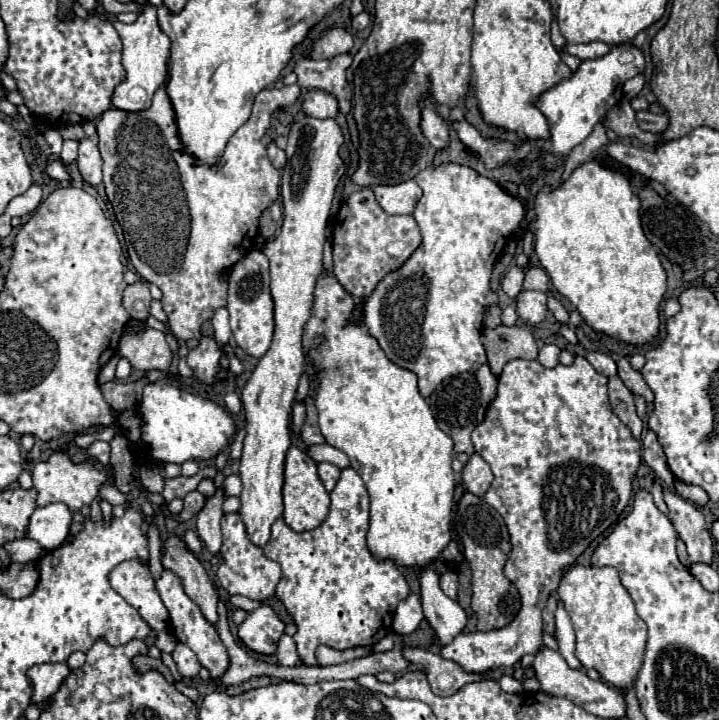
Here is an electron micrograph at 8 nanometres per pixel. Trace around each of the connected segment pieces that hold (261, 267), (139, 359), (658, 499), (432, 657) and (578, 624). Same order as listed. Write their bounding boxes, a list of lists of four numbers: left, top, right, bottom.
[[227,252,273,358],[119,328,173,372],[651,480,667,512],[403,648,483,696],[557,566,647,690]]

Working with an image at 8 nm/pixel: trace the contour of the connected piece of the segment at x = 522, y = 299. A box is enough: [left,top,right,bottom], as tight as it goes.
[515,290,547,324]

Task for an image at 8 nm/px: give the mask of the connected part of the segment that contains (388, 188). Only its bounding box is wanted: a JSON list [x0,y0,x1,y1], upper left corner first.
[373,180,421,214]

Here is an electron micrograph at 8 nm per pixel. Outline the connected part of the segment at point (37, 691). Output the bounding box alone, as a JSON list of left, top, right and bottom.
[27,662,69,702]

